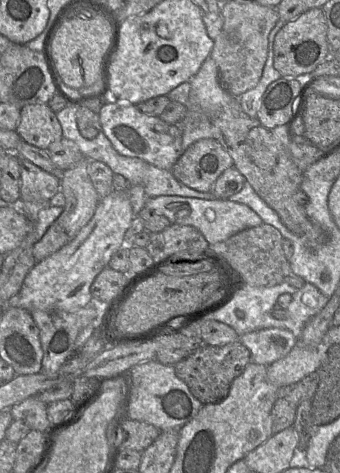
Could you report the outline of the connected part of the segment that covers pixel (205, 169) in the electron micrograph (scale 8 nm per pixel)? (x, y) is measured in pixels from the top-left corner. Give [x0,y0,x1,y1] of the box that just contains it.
[171,138,233,192]

